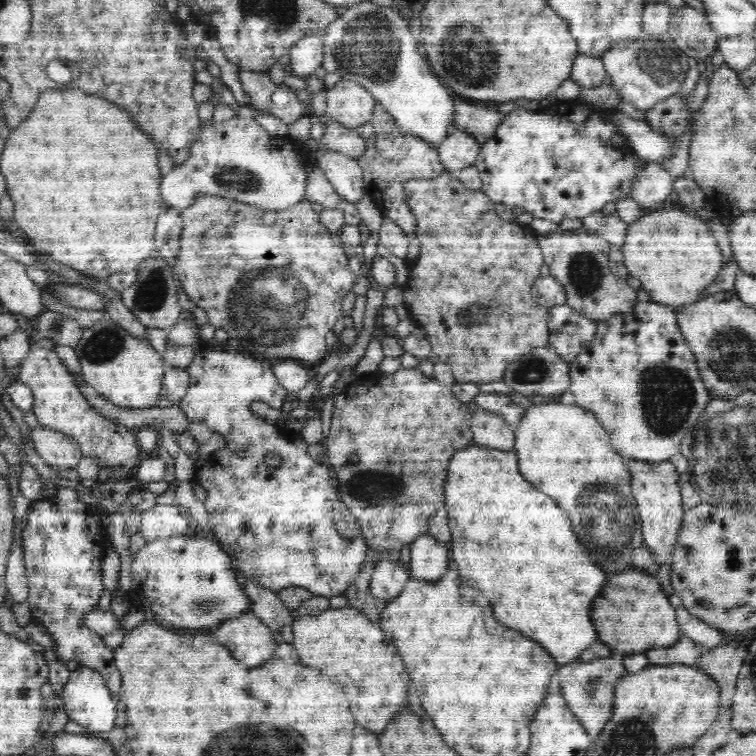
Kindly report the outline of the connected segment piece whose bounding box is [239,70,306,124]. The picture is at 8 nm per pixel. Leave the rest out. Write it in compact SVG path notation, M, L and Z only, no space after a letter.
M239 71L245 94L251 97L249 105L260 112L273 114L285 123L304 118L306 105L296 91L272 82L268 72Z

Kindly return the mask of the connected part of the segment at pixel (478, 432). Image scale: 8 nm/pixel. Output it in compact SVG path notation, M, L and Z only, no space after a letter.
M477 408L470 422L473 444L487 446L494 450L513 450L515 426L507 424L504 417Z

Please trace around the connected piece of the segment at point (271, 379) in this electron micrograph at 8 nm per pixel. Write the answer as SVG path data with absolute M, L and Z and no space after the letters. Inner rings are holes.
M199 346L196 350L192 365L188 366L188 368L191 373L190 384L188 390L186 390L186 393L182 396L182 400L178 402L178 407L187 414L187 418L190 422L204 422L214 433L221 434L226 441L225 446L212 452L210 458L200 467L199 471L195 472L194 481L200 485L200 488L205 488L207 491L207 498L203 504L207 510L209 524L213 530L211 538L230 553L235 569L238 570L238 577L242 582L246 580L254 582L255 580L259 582L261 586L267 587L268 590L276 593L288 587L302 587L313 592L313 596L324 596L330 599L332 596L340 596L346 592L348 586L356 580L355 576L358 574L358 570L368 561L368 552L365 540L361 536L352 539L344 538L332 521L332 504L334 504L336 498L338 498L338 496L336 496L336 476L332 476L332 468L326 468L322 462L318 463L308 456L306 448L308 448L309 444L300 436L298 428L292 426L283 431L272 422L267 423L264 418L257 416L257 414L254 414L252 409L250 409L252 402L266 402L266 404L269 404L272 408L280 410L286 398L287 390L274 376L273 362L272 364L268 364L268 362L252 359L248 354L242 354L237 351L235 347L229 351L222 351L207 350ZM275 452L280 455L282 462L277 469L272 470L264 460L266 460L266 456L272 456L272 453ZM216 466L218 466L218 486L214 486L214 480L216 480L214 468L216 468Z

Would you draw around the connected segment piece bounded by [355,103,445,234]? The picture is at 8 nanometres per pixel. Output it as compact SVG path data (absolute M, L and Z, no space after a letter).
M380 103L375 106L370 121L373 126L373 135L366 140L365 152L355 158L363 170L365 192L382 210L383 216L395 222L406 233L413 234L417 229L416 215L405 202L402 184L410 178L436 178L445 171L445 167L440 162L434 145L416 135L404 134L393 116Z

